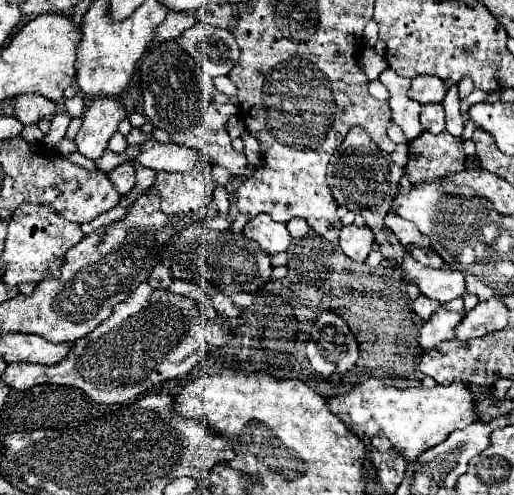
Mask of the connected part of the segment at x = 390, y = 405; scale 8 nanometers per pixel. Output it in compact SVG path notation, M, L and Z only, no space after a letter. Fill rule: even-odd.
M371 378L367 382L355 384L345 396L331 396L327 400L329 410L339 416L339 420L359 438L387 436L395 452L401 452L405 462L417 462L417 458L443 442L451 432L461 430L475 422L473 398L465 382L453 382L449 386L437 384L435 388L395 388L385 382Z

